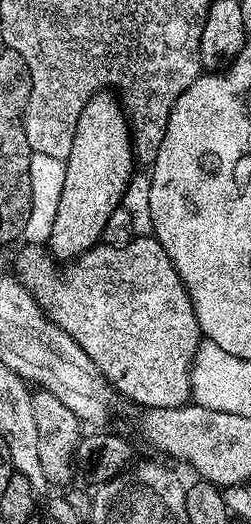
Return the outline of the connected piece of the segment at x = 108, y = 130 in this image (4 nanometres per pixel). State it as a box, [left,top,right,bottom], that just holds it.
[48,93,136,261]

